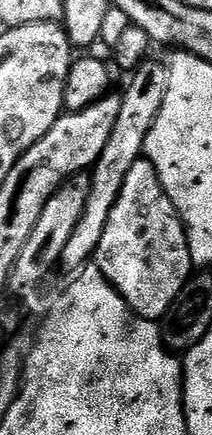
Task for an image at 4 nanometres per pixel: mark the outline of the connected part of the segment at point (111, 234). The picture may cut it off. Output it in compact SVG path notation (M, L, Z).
M141 157L130 169L130 173L126 173L126 181L122 184L122 193L118 193L118 201L114 201L114 209L110 209L110 221L106 221L106 229L102 233L102 241L96 250L94 263L95 266L100 268L101 273L106 277L106 281L110 281L110 285L114 290L128 302L129 309L144 319L151 319L153 321L163 320L164 316L167 315L168 311L174 305L178 293L182 293L182 289L188 284L189 279L192 278L194 264L190 257L190 245L188 244L188 232L185 220L181 219L177 204L173 203L170 196L168 196L168 192L162 185L162 181L158 177L158 173L150 160Z

